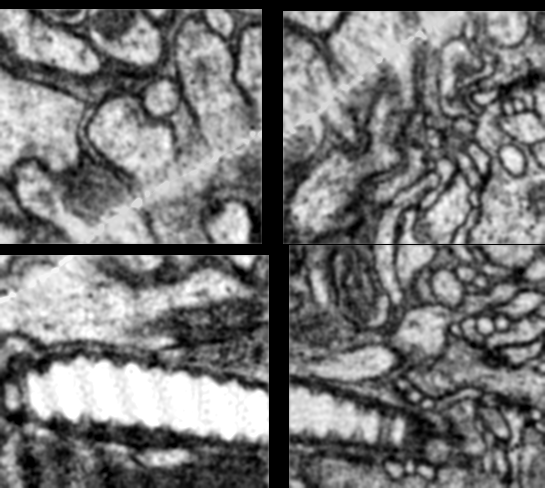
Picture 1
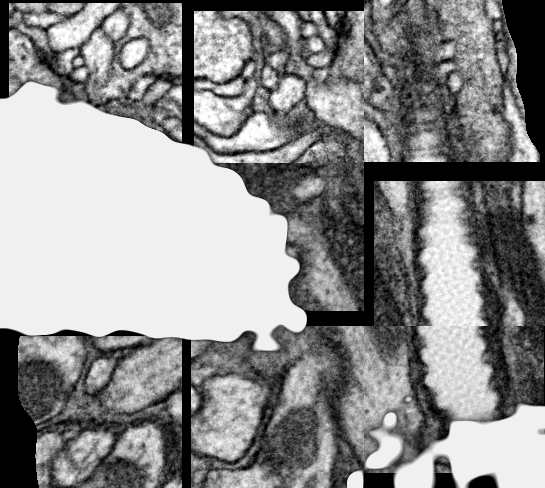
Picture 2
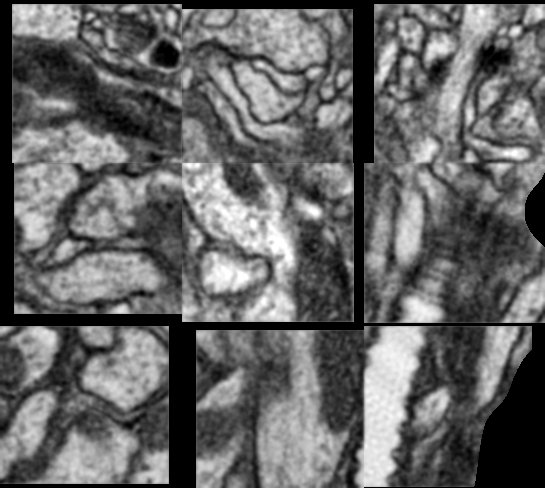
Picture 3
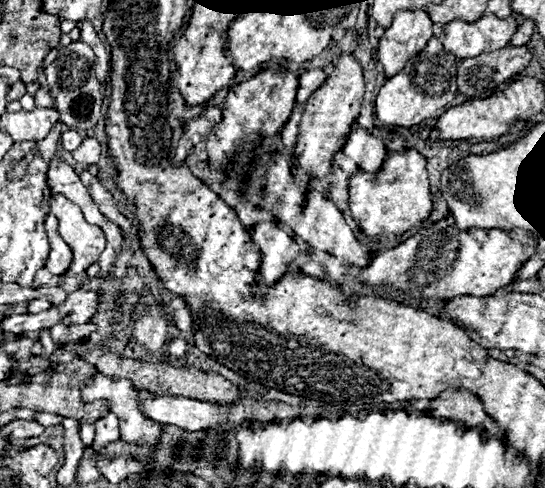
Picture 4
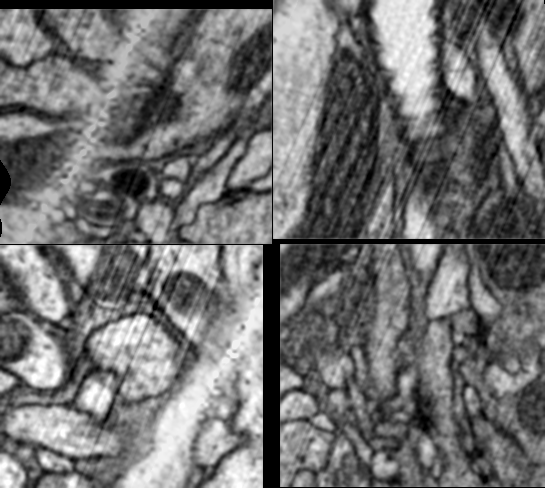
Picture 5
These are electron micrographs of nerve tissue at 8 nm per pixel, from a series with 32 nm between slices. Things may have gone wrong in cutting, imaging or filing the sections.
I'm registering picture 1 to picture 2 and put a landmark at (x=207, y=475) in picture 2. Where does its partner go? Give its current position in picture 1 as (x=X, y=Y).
(x=81, y=100)

